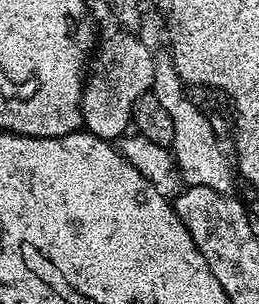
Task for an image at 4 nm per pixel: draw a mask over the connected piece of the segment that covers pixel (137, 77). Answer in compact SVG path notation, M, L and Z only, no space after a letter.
M120 34L96 51L83 86L83 128L102 140L118 141L132 127L133 102L151 91L155 77L156 53L151 53L135 34Z

